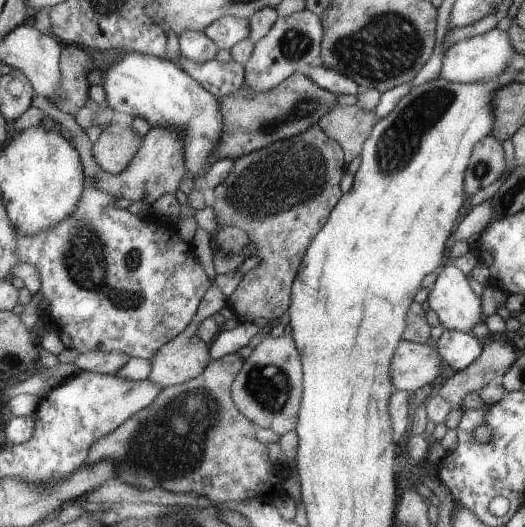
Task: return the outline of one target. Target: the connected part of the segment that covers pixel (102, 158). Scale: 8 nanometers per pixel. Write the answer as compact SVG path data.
M110 122L102 128L101 132L93 136L92 154L96 164L107 173L117 175L136 158L137 152L141 148L142 139L136 136L136 131L131 128L124 129L120 125Z

